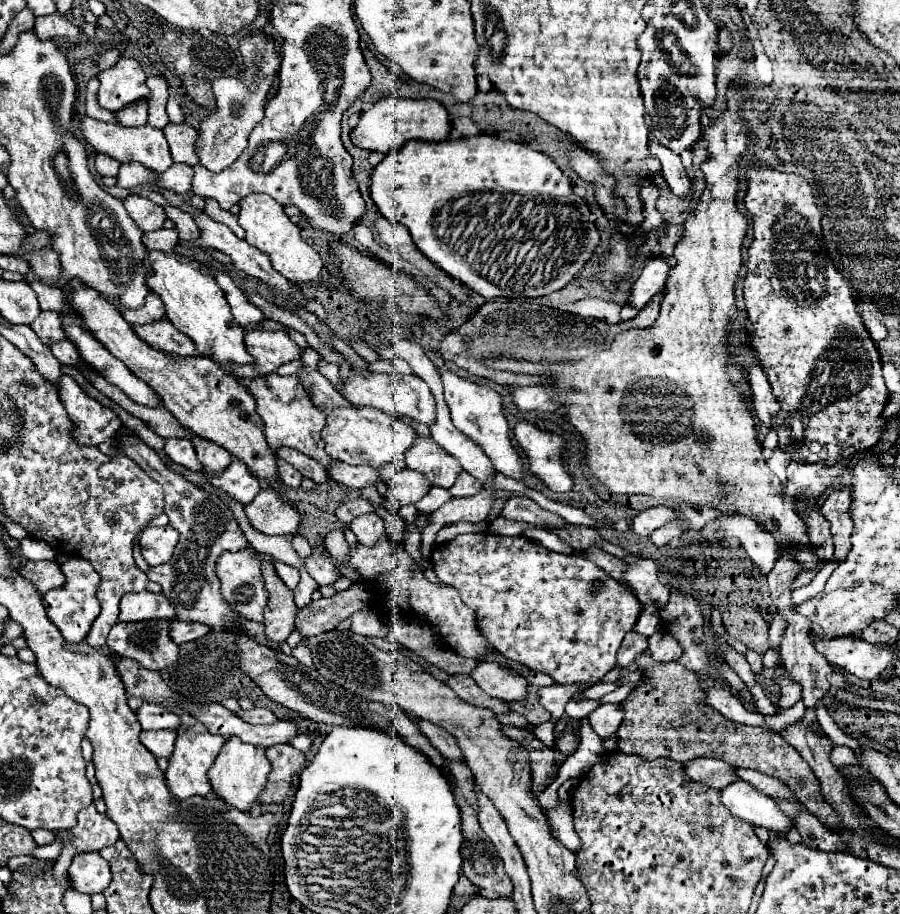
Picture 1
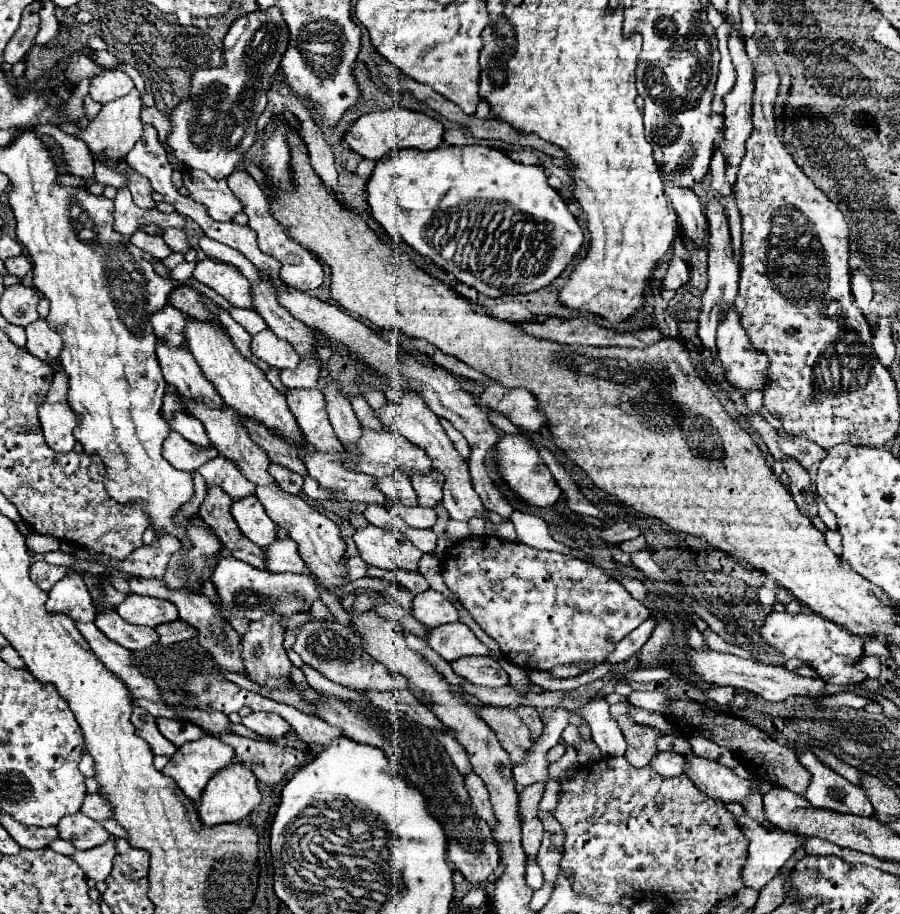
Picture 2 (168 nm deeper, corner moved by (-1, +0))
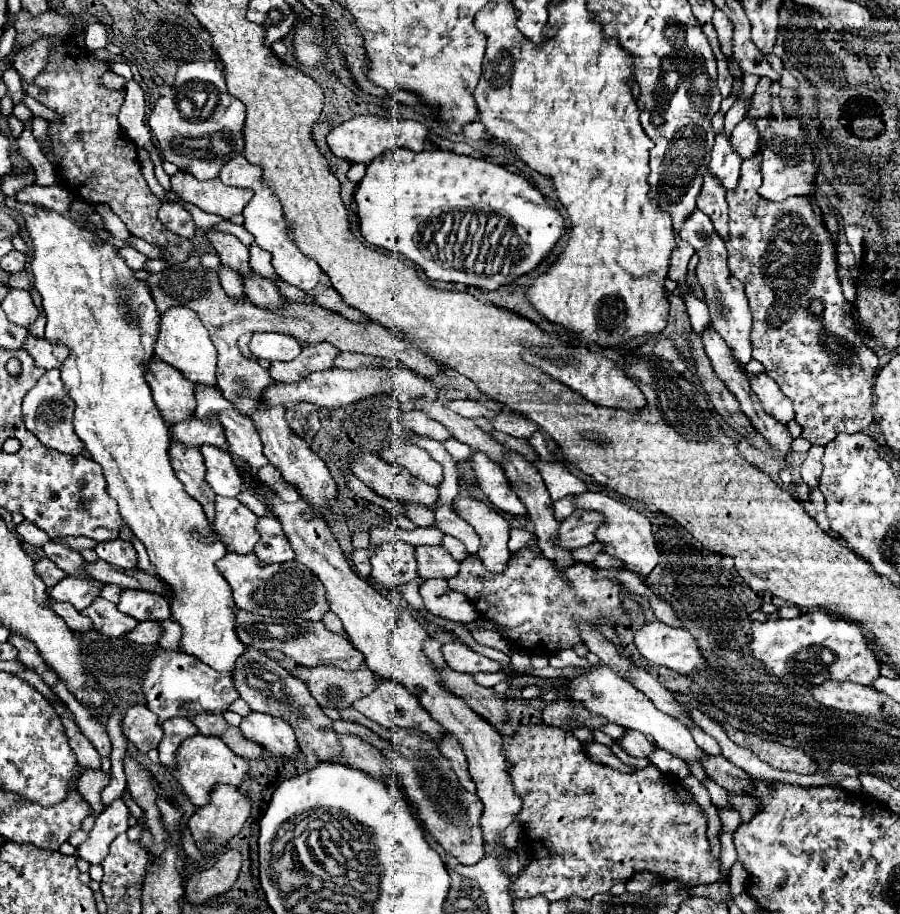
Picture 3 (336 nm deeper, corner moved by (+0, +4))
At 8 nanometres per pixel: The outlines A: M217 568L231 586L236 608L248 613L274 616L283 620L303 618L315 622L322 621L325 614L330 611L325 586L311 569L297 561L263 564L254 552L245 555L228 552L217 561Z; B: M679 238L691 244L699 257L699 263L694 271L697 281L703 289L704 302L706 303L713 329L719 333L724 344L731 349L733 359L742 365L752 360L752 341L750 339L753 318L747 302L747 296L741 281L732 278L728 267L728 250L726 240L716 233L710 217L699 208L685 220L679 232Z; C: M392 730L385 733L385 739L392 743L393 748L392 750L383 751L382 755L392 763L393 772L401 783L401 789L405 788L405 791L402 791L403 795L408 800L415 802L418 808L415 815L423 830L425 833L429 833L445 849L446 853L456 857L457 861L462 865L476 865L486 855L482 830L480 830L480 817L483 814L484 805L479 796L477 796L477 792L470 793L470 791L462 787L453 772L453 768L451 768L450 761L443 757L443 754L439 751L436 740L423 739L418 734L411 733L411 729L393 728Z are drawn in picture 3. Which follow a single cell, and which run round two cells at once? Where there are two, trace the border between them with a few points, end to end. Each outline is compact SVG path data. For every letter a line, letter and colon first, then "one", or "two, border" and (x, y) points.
A: one
B: one
C: one

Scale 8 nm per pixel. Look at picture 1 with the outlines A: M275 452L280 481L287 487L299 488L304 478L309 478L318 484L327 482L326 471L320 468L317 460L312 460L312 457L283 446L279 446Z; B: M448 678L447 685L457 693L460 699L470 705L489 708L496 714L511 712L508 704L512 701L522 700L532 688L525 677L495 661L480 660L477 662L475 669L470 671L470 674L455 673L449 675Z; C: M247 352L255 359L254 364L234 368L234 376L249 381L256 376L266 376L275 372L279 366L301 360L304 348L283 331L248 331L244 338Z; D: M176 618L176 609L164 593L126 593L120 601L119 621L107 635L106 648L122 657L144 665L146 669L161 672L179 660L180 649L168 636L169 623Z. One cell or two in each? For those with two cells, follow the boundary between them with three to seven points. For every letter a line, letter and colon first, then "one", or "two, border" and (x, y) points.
A: two, border (276, 458), (283, 458), (292, 464), (303, 478)
B: two, border (470, 674), (474, 682), (487, 694), (508, 703)
C: one
D: two, border (119, 621), (129, 622), (148, 619), (166, 619), (170, 621)

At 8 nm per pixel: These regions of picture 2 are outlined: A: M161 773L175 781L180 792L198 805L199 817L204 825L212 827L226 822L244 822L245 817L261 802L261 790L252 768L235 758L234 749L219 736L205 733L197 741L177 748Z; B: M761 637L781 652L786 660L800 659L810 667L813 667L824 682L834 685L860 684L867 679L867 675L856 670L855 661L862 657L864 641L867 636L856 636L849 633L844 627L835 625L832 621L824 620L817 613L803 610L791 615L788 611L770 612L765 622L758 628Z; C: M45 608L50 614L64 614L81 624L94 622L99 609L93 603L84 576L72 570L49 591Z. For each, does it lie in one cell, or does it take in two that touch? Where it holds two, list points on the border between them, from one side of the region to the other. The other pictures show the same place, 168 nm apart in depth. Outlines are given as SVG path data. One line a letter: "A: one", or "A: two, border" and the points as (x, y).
A: two, border (234, 757), (207, 781), (201, 792), (198, 804)
B: one
C: one

